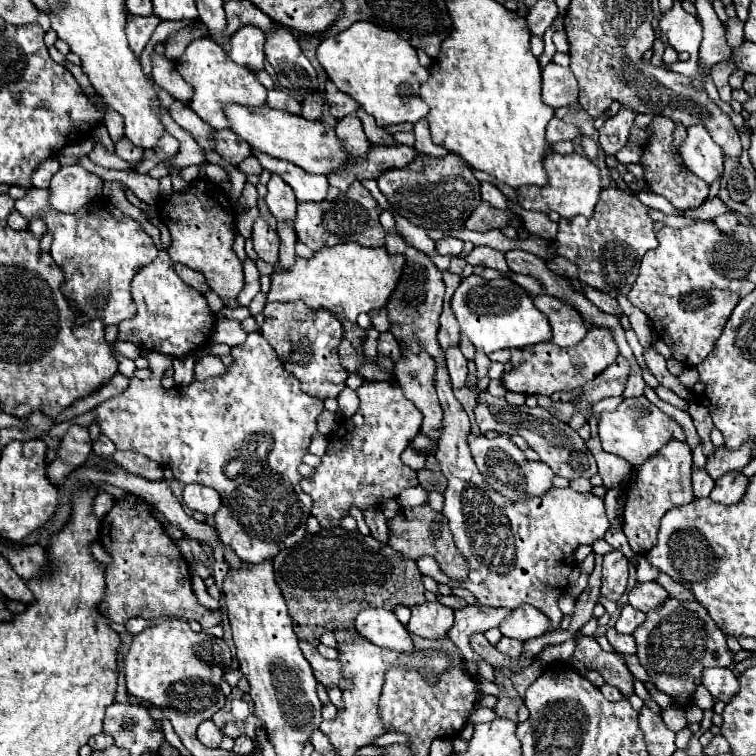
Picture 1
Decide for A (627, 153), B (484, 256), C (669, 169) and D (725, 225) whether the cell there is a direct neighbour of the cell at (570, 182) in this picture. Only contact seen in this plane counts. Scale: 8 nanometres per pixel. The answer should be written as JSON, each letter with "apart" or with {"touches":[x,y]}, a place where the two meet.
{"A":"apart","B":"apart","C":"apart","D":"apart"}

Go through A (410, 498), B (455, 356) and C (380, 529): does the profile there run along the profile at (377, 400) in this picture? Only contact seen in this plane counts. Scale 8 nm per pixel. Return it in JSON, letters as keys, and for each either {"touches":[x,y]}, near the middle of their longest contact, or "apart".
{"A":{"touches":[406,488]},"B":"apart","C":{"touches":[371,507]}}

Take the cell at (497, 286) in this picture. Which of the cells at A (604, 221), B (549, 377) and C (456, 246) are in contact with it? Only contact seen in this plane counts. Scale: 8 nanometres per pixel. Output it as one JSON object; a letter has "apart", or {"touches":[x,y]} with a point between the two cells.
{"A":"apart","B":{"touches":[535,343]},"C":"apart"}

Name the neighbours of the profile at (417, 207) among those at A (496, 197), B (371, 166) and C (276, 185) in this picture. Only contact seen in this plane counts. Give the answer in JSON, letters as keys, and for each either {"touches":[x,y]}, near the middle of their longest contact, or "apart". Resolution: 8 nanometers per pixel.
{"A":{"touches":[479,192]},"B":{"touches":[391,169]},"C":"apart"}

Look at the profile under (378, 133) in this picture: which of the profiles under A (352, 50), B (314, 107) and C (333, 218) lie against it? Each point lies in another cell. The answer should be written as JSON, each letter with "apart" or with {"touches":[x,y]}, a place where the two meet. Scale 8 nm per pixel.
{"A":{"touches":[372,117]},"B":"apart","C":"apart"}

